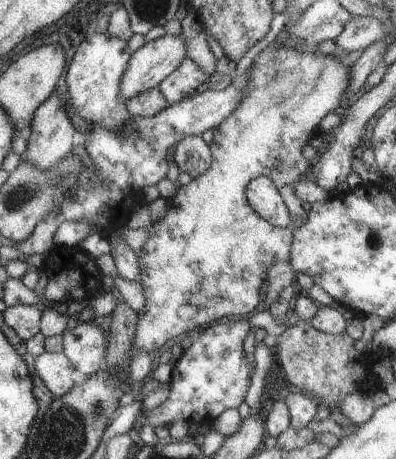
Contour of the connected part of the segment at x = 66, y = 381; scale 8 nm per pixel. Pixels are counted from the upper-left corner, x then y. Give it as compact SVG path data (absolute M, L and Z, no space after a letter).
M44 351L34 357L35 374L43 380L45 386L55 395L55 398L66 395L74 386L74 366L64 353Z

